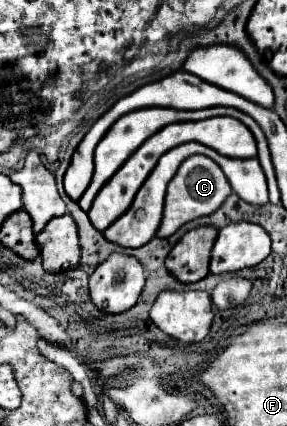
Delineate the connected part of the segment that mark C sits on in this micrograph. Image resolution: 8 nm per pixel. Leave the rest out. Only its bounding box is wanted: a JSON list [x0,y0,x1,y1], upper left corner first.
[157,155,231,239]

